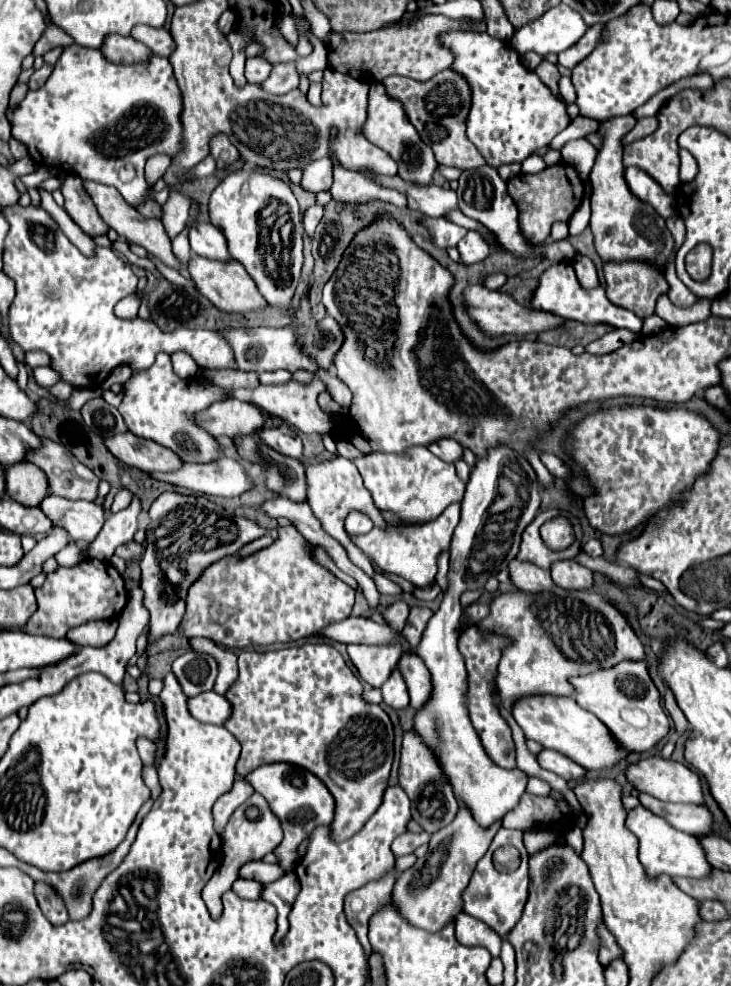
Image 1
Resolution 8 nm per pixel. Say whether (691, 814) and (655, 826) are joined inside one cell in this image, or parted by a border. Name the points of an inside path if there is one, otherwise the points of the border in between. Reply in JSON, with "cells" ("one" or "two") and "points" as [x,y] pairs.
{"cells":"two","points":[[641,804],[645,809],[649,809],[651,813],[666,819],[668,824],[671,824],[675,829],[696,836]]}

